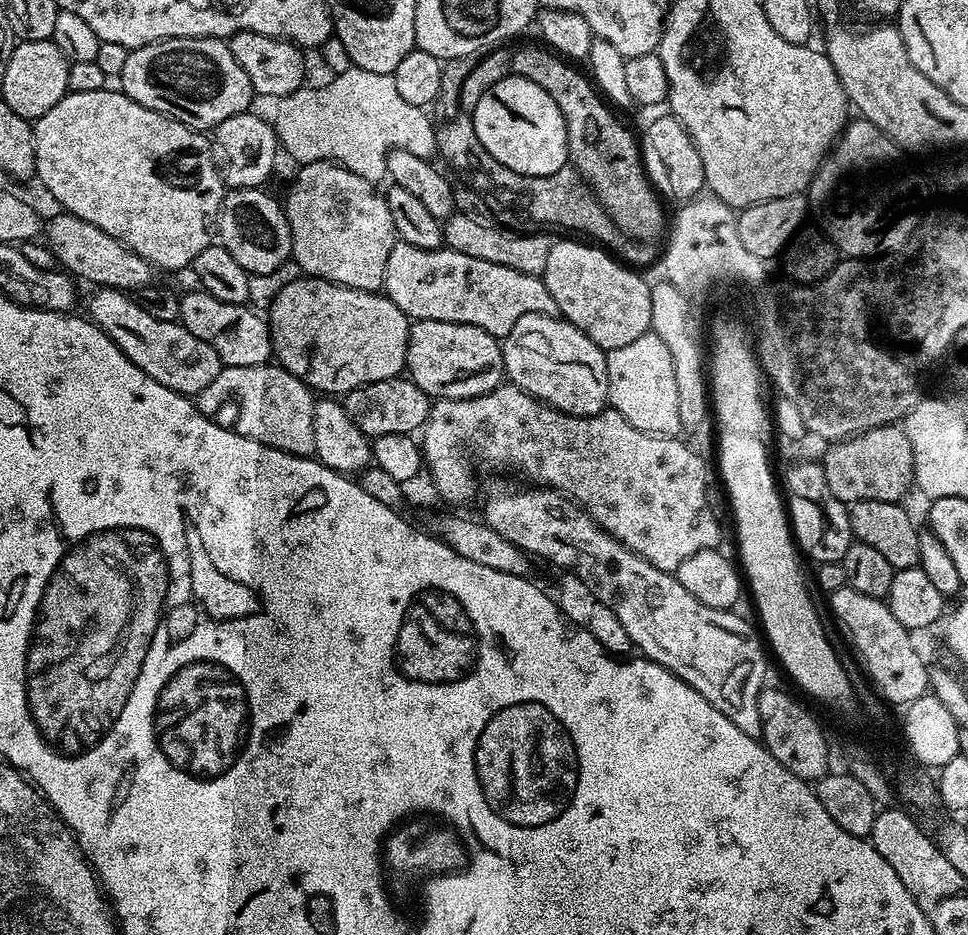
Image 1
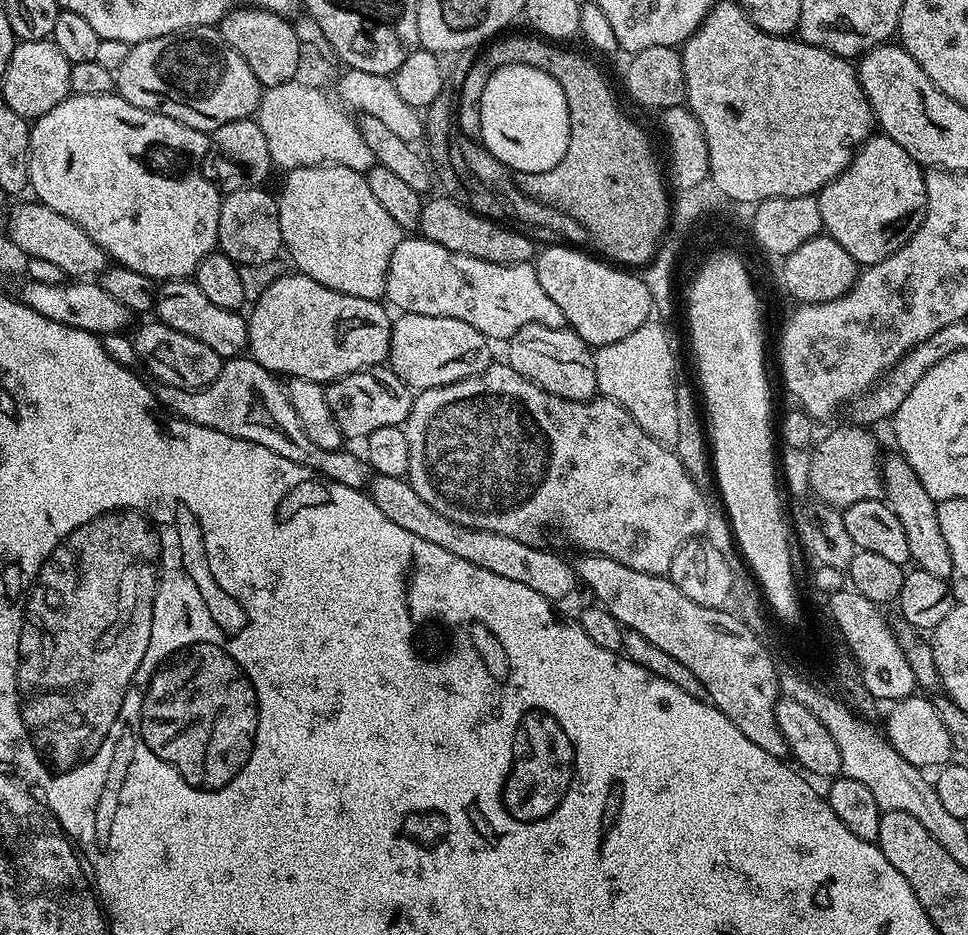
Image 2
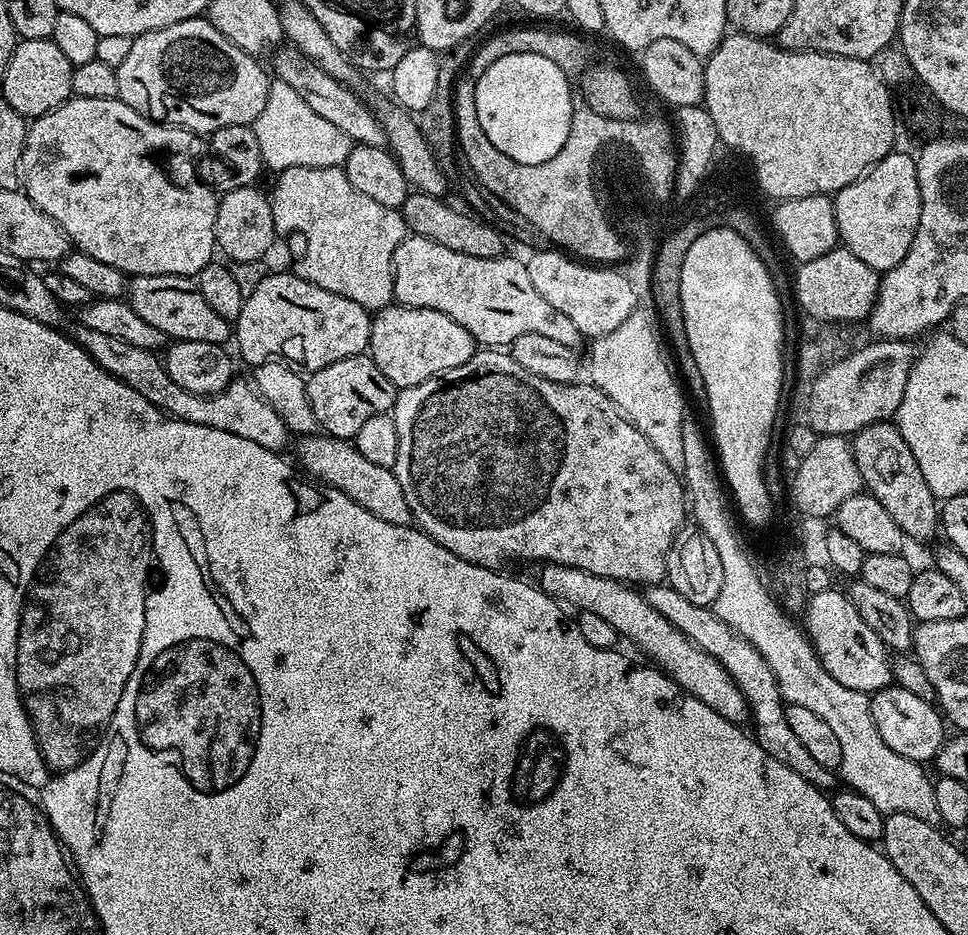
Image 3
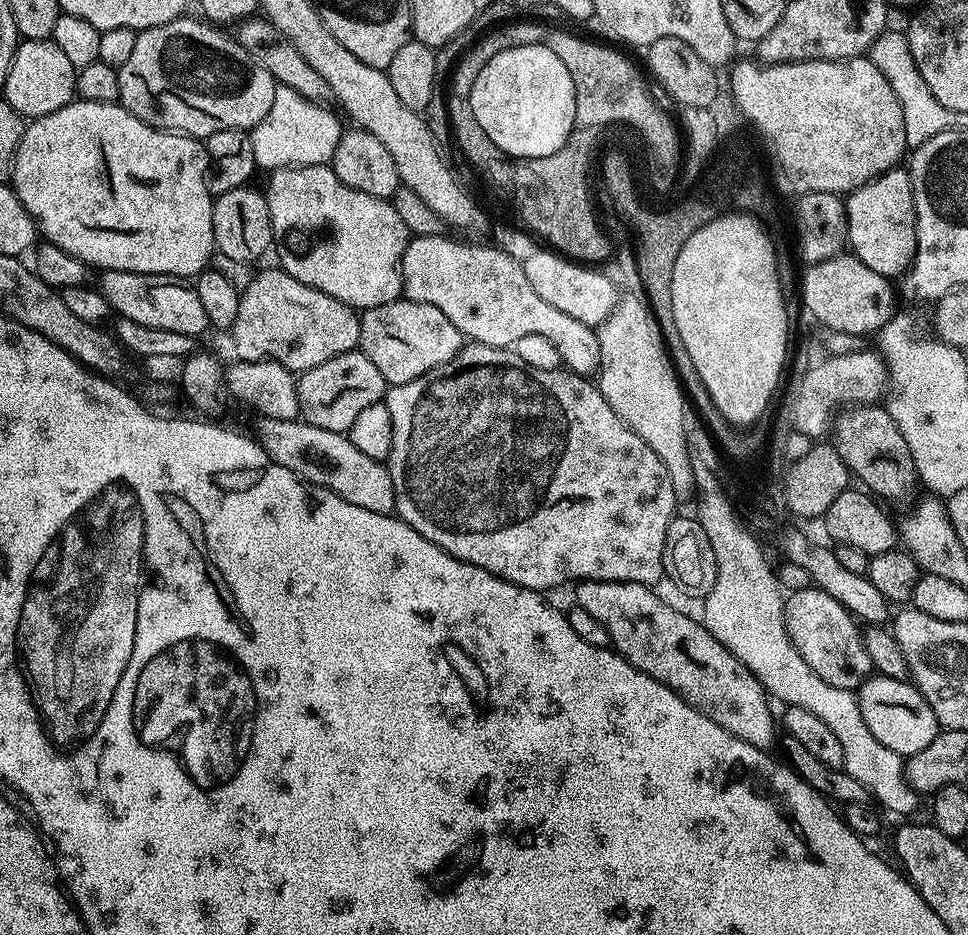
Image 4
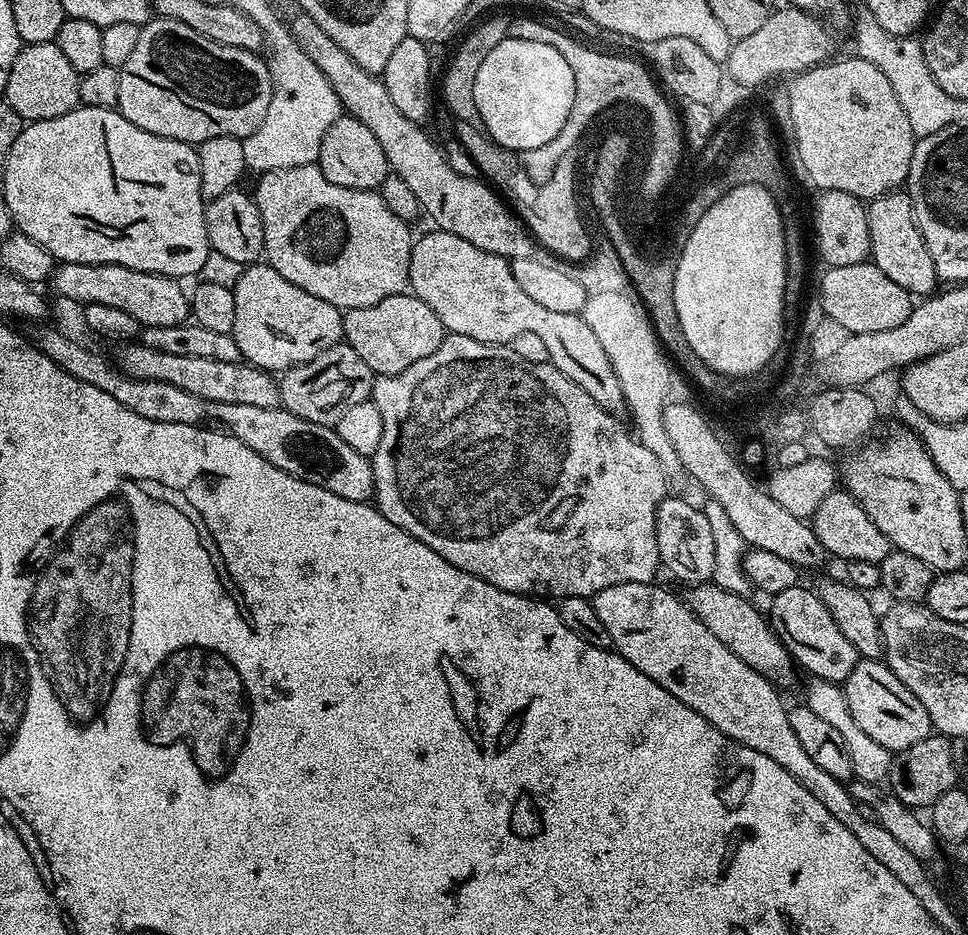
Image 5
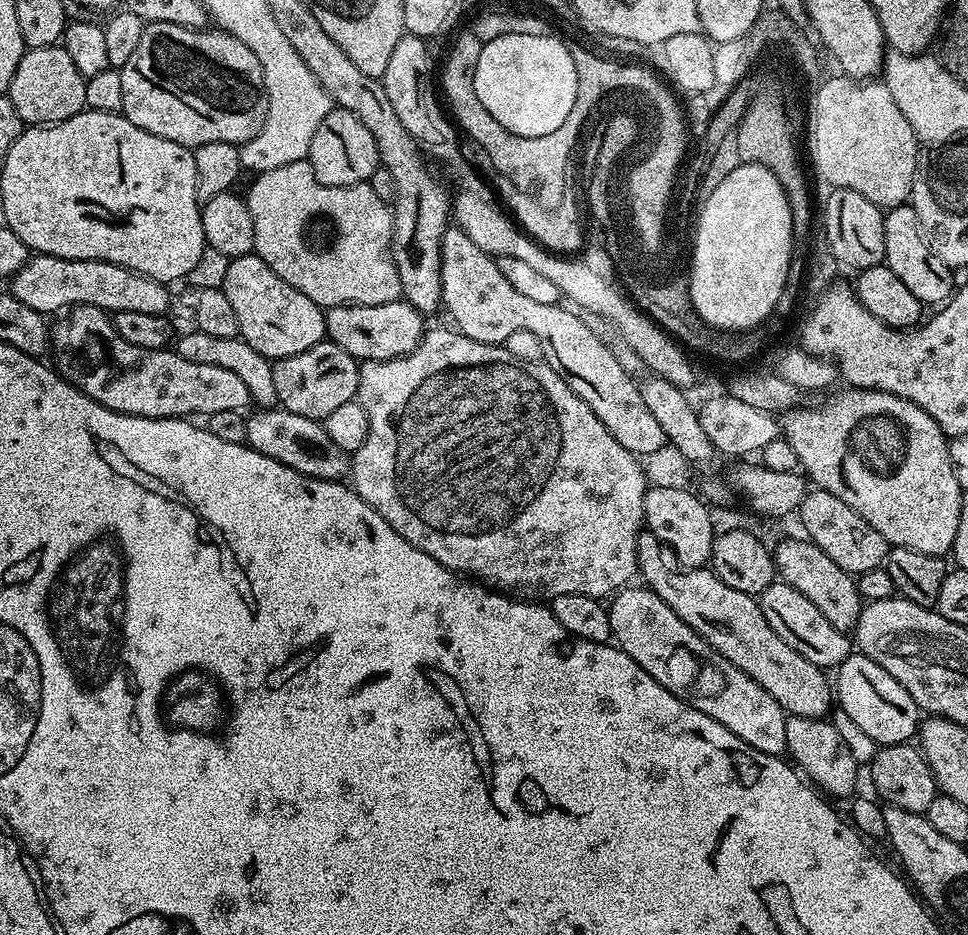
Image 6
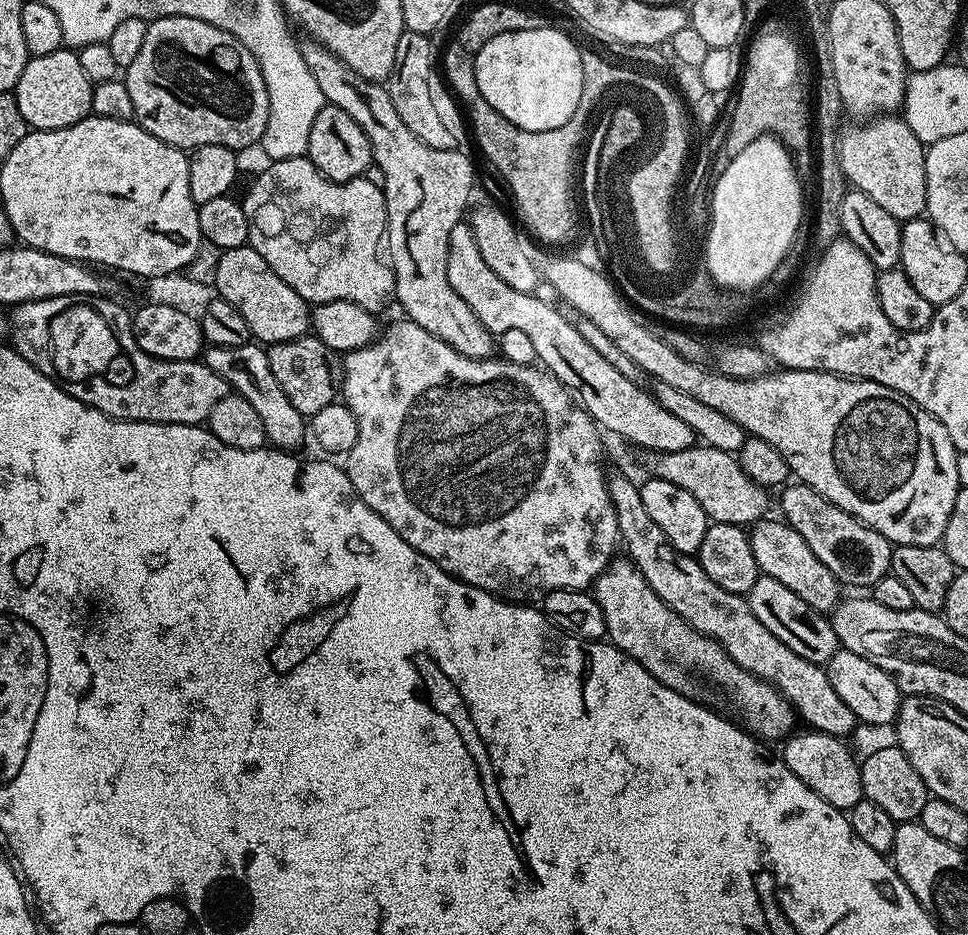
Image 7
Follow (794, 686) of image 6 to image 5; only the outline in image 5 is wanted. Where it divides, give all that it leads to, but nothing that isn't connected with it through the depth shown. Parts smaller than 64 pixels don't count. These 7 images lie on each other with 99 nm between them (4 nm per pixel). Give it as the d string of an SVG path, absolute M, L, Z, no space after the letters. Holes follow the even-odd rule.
M711 582L697 584L691 592L690 607L693 614L704 623L706 630L710 630L710 634L714 634L714 638L718 638L718 642L722 642L722 646L742 658L746 666L750 666L759 676L764 676L775 684L777 689L785 690L784 688L795 682L796 672L798 673L796 661L788 653L788 647L772 631L772 625L768 623L765 613L761 609L759 612L747 600L747 595L722 590Z

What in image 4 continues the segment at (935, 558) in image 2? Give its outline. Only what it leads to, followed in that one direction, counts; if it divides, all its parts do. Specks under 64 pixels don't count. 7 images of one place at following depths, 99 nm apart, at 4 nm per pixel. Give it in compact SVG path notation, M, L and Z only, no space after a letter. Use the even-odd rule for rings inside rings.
M852 406L841 411L835 417L830 436L849 473L855 479L857 476L869 493L896 500L906 495L912 487L917 487L918 477L910 446L906 446L906 438L902 438L902 430L898 430L894 418L890 418L887 407Z

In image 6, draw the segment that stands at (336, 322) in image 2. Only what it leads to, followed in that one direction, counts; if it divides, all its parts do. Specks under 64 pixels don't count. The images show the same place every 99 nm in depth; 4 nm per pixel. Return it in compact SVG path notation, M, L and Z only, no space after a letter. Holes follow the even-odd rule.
M255 254L233 256L226 266L224 293L234 309L240 327L239 339L245 340L258 354L273 362L302 354L310 346L319 344L326 336L325 309L320 308L306 294L298 294L290 282L282 282L266 262Z

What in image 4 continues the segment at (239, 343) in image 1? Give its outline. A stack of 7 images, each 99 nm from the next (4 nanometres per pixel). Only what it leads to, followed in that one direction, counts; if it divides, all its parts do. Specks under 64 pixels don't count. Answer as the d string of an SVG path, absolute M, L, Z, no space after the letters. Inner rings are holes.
M104 270L99 273L98 291L110 302L117 317L130 322L142 322L142 326L154 326L154 330L174 330L177 334L203 337L210 325L206 309L198 299L195 287L186 285L175 276L153 276L146 272Z

